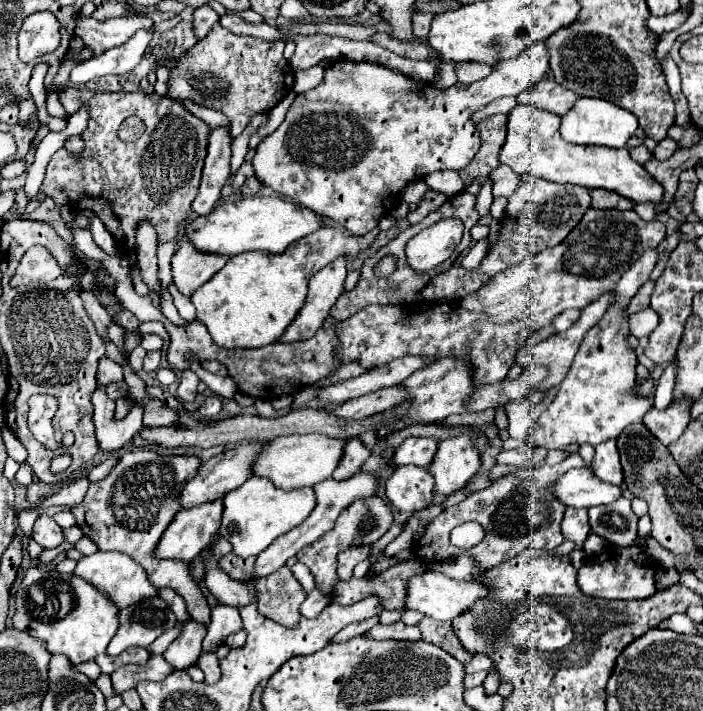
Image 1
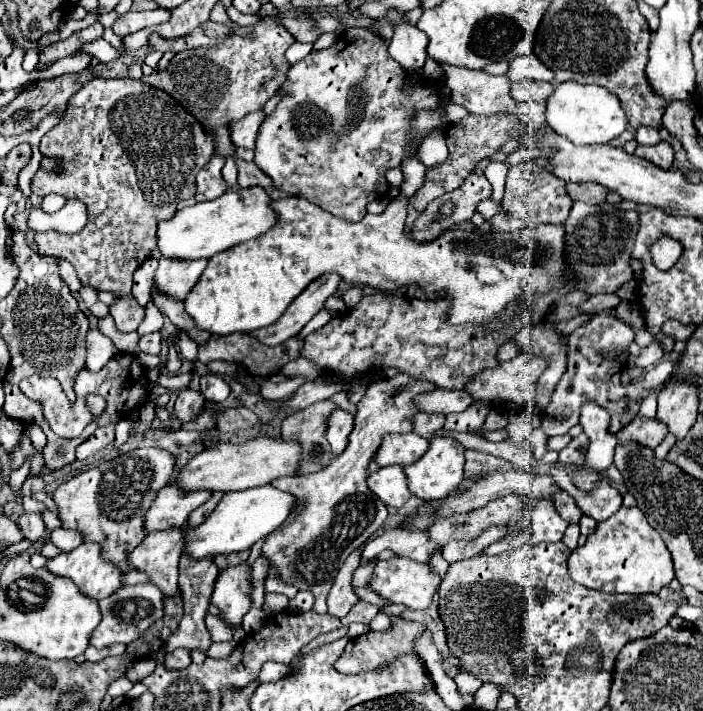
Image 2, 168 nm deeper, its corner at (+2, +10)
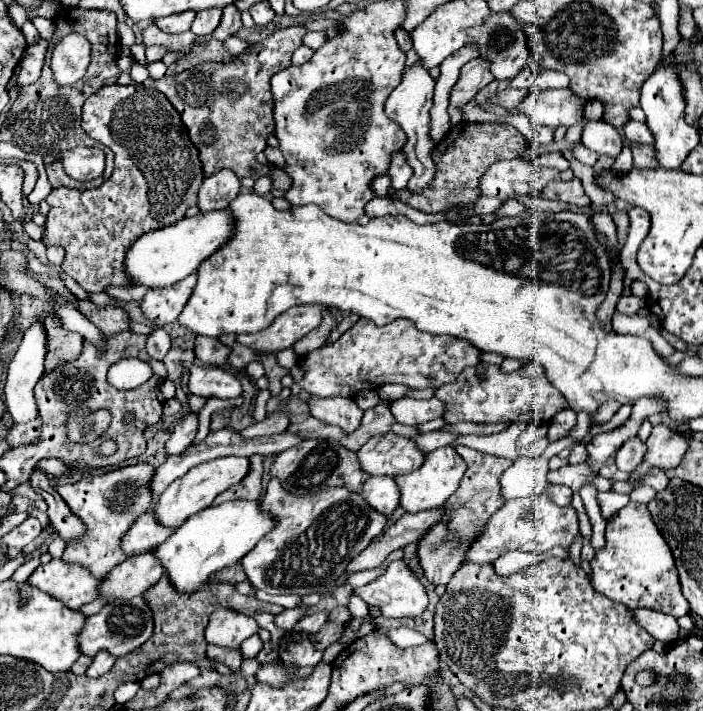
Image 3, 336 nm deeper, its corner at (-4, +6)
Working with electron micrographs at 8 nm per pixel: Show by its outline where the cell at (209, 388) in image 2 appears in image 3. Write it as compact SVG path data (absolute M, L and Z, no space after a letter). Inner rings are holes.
M191 366L191 380L189 392L199 394L205 398L239 398L241 396L241 382L231 372L219 366Z

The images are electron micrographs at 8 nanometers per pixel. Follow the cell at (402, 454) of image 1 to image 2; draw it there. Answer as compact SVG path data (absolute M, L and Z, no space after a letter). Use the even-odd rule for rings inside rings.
M415 432L387 434L373 460L379 466L393 466L393 464L407 466L417 462L427 452L427 448L429 448L429 440Z

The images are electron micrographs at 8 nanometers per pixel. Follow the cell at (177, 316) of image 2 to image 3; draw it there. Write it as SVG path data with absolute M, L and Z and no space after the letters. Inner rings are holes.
M197 336L195 338L195 358L203 364L211 366L223 366L227 362L229 348L223 346L217 338L205 338Z

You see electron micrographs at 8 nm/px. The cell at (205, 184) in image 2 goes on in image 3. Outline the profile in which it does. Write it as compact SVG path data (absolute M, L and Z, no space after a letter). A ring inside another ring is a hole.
M219 170L213 176L205 178L199 190L199 210L211 212L219 208L227 208L235 196L239 194L239 178L231 170Z

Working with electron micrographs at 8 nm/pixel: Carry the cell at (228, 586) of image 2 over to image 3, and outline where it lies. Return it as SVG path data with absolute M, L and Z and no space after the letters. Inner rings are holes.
M219 608L209 618L209 624L205 628L205 640L219 646L239 648L239 644L257 630L259 626L251 616L239 614L231 608Z

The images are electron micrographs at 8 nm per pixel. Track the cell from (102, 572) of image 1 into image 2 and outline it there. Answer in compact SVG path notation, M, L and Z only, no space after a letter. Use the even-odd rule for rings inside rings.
M81 544L71 552L61 552L43 568L47 572L73 580L87 598L107 598L121 588L121 572L101 558L97 544Z

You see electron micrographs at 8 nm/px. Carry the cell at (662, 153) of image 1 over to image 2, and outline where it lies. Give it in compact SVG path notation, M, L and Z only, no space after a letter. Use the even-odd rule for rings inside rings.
M641 126L641 128L635 130L635 140L639 144L651 146L651 144L659 142L659 132L657 132L657 128L645 128L645 126Z

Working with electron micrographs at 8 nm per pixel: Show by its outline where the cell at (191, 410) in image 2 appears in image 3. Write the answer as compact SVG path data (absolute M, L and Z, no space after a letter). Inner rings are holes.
M187 412L173 428L171 438L167 440L167 454L179 454L183 452L195 438L199 428L199 414L197 412Z

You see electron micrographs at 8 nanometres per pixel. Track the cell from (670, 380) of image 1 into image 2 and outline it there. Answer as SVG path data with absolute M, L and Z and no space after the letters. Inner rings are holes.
M649 396L643 404L641 404L641 410L639 410L639 416L641 418L653 418L657 412L657 398Z

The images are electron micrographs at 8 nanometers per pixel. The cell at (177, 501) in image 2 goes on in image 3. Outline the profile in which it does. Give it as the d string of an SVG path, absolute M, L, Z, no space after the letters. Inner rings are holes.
M149 510L141 518L137 518L137 522L133 522L133 526L129 528L129 534L125 534L123 550L127 556L155 550L173 532L175 532L175 528L159 524L155 518L155 512Z

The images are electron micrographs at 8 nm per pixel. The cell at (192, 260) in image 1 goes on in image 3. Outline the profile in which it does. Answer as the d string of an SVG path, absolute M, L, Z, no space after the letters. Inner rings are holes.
M197 272L183 278L181 282L175 282L165 288L153 288L145 294L141 302L141 310L145 316L157 324L169 324L177 320L177 316L183 312L189 296L193 294L193 286L197 284Z

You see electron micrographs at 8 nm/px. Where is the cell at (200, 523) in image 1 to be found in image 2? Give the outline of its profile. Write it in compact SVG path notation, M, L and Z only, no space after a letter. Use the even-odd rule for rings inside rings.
M183 530L151 532L143 542L129 554L127 562L149 576L163 594L173 596L177 590L177 564L183 550Z

